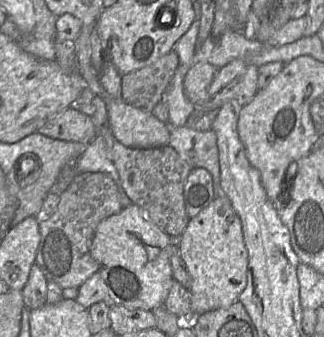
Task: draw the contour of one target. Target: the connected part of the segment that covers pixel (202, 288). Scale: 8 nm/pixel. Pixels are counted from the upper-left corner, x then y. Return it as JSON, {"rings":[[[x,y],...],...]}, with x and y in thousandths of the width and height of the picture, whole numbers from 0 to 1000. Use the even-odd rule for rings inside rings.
{"rings":[[[667,585],[630,623],[590,647],[549,706],[556,757],[590,819],[590,902],[599,938],[701,914],[735,893],[762,843],[765,742],[747,662],[710,591]]]}

